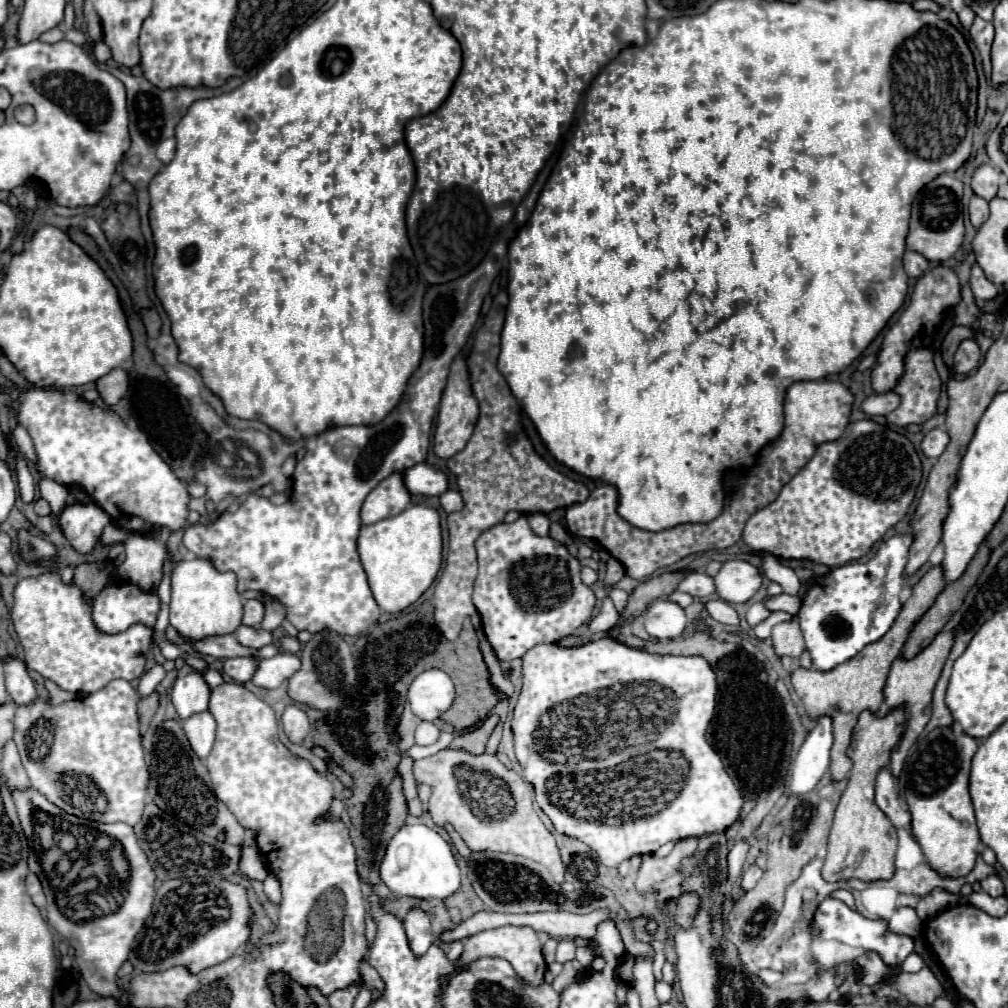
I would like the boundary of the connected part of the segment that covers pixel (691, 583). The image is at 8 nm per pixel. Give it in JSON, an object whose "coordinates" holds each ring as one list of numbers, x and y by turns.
{"coordinates":[[696,571,684,577,684,581,678,585,678,591,684,591,692,597,712,597,716,595,716,585,710,575,706,575,704,571]]}

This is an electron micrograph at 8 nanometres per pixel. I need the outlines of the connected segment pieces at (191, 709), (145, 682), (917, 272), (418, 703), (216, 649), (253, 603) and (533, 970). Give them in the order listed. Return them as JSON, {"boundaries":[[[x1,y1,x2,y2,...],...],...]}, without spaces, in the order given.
{"boundaries":[[[190,673,178,677,172,689,172,703,182,721,192,717,194,713,202,713,208,709,210,687,202,681,200,673]],[[156,665,154,669,150,669,146,675,142,675,140,677,140,685,138,685,138,695,140,697,148,697,154,689,156,689,156,685,162,681,162,677,164,677,164,669,162,669,162,665]],[[910,249,904,253,904,271,910,277,920,277,928,267,930,267,928,259,924,259,920,253,910,251]],[[428,669,420,673,408,687,408,703,412,713,424,721,434,721,450,709,454,701,452,679,440,669]],[[222,635,222,637,208,637,204,641,192,643,188,641,196,651,202,655,210,655,214,659,228,659,228,657,256,657,258,651,252,647,244,647,238,643,234,635]],[[250,599,244,603,244,625,258,625,264,619,264,605,258,599]],[[498,927,498,929,492,929,492,931,482,931,482,933,476,933,468,939,464,939,464,951,460,955,460,959,456,961,456,969,454,973,446,975,442,979,442,987,446,987,448,979,454,977,456,973,464,971,468,967,468,963,474,963,482,957,500,957,500,959,508,959,510,965,514,967,516,975,530,987,538,987,542,981,544,981,544,971,546,971,546,963,544,963,544,957,542,957,542,951,540,951,540,939,536,935,536,931,532,927]]]}

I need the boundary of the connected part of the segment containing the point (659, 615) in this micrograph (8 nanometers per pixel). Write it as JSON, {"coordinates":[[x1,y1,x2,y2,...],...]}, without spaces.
{"coordinates":[[656,599,646,609,644,627,652,639,658,639,658,641,676,639,686,629,684,609,666,599]]}

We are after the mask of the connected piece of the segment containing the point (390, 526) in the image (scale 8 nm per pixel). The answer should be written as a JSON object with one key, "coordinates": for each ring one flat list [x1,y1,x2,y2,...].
{"coordinates":[[410,505,400,515,362,527,358,535,358,555,378,607,384,613,404,611,432,585,440,571,442,533,438,511,426,505]]}

